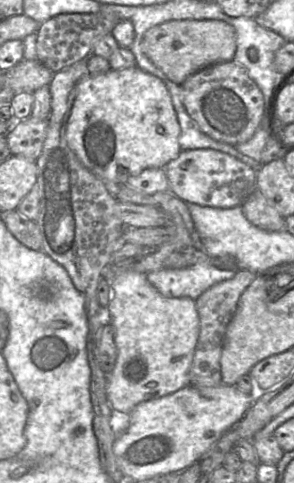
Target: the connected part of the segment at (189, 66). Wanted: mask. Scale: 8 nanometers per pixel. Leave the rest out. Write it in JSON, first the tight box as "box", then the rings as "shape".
{"box":[141,20,236,85],"shape":[[[220,20],[168,21],[144,33],[141,50],[169,80],[181,85],[201,69],[232,61],[236,52],[236,31],[232,25]]]}

